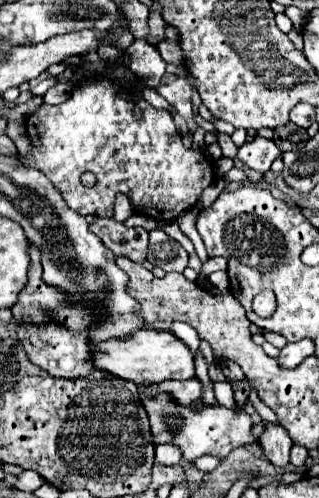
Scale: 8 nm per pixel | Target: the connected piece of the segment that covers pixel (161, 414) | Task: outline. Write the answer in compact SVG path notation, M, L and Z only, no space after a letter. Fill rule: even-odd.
M162 394L152 400L142 400L142 402L150 416L152 436L156 440L156 444L170 442L170 444L180 446L184 460L194 462L196 458L200 458L204 454L224 458L238 446L246 446L246 444L254 444L254 442L258 444L258 438L252 436L254 422L246 412L228 410L222 406L214 406L214 408L204 406L200 412L194 412L190 406L178 406L176 402L172 402L172 398L168 394Z

